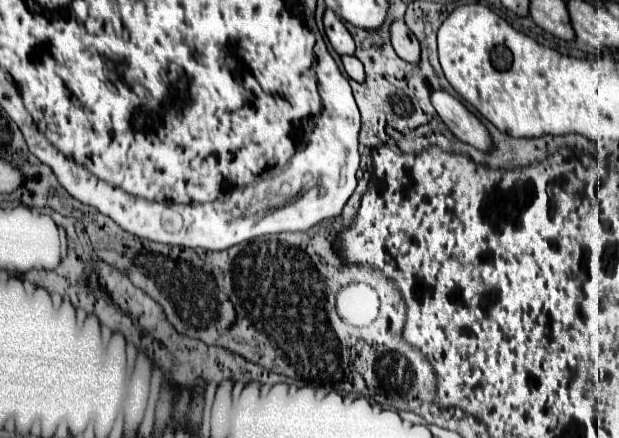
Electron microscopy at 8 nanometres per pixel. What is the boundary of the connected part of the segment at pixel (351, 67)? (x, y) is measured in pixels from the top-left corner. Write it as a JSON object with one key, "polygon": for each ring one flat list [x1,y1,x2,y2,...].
{"polygon":[[341,56,345,72,355,80,355,82,365,82,365,70,363,64,355,56]]}

